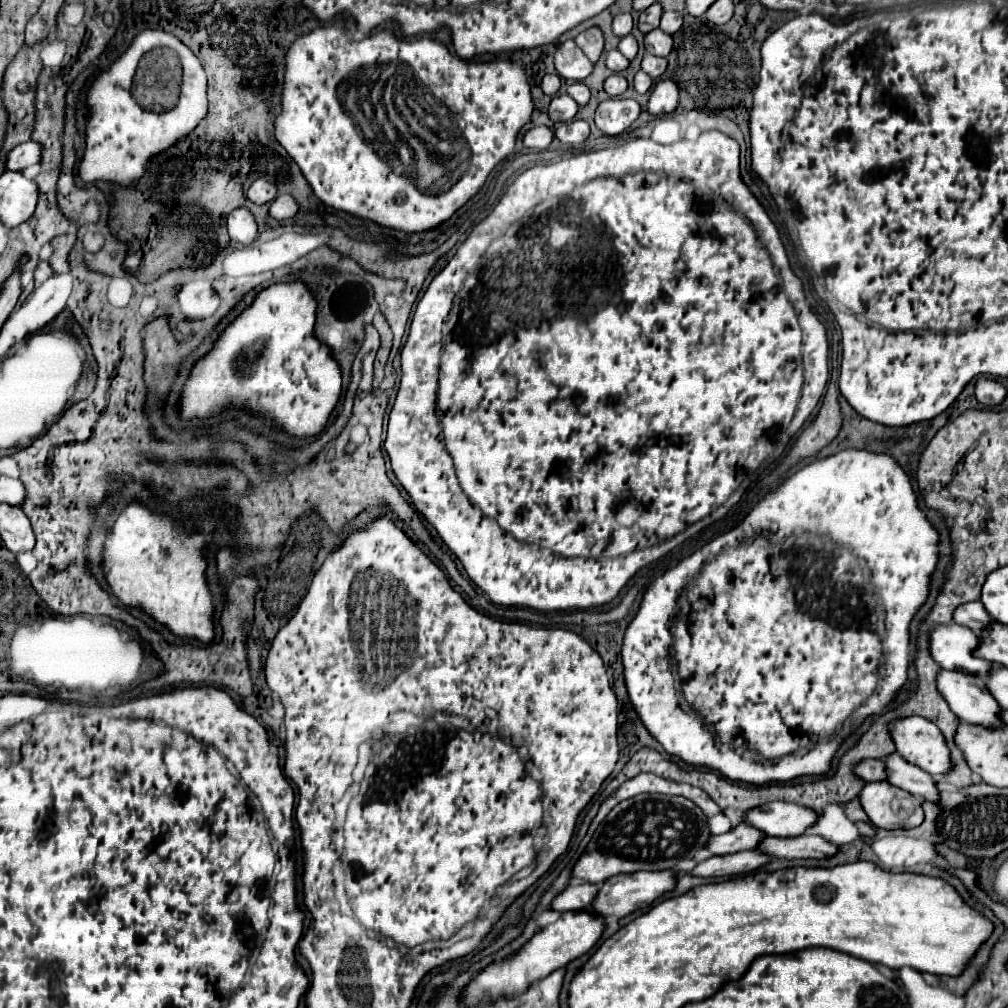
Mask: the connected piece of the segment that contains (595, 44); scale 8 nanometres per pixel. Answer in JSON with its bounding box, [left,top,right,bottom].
[575,28,603,62]

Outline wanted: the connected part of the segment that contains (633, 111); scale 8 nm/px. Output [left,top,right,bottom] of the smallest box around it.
[595,98,641,136]

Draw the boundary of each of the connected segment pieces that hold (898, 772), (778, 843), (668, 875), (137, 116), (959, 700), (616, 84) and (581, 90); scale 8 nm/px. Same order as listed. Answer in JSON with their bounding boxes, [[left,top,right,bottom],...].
[[883,752,937,800],[757,836,837,860],[591,870,675,918],[79,30,207,186],[937,670,999,728],[603,74,627,96],[567,82,589,106]]

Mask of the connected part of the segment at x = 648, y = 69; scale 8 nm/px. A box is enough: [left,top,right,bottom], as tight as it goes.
[641,54,667,78]

